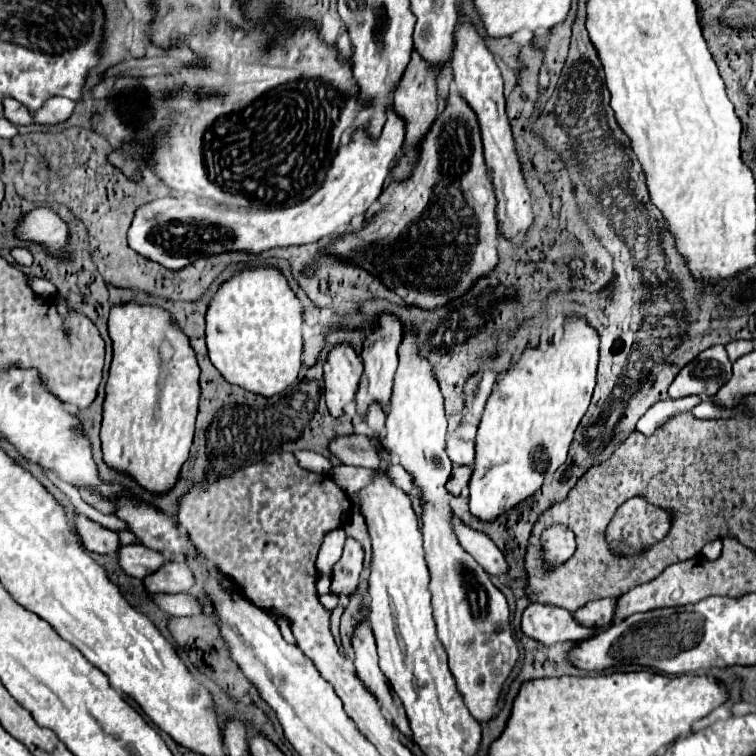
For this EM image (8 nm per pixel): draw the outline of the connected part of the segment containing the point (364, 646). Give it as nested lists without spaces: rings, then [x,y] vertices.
[[[360,623],[356,627],[352,647],[354,647],[354,665],[356,665],[356,673],[358,673],[360,681],[378,699],[382,709],[388,711],[392,725],[400,733],[404,733],[408,739],[412,739],[412,731],[408,727],[404,707],[402,707],[400,699],[396,697],[396,693],[392,691],[388,679],[384,677],[384,673],[378,667],[376,641],[374,641],[374,635],[372,635],[372,629],[368,627],[368,623]]]

